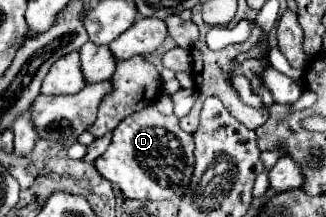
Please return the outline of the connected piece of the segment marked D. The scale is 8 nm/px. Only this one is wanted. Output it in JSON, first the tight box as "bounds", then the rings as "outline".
{"bounds":[94,105,194,201],"outline":[[[148,105],[138,113],[126,117],[112,133],[112,143],[100,155],[94,165],[98,167],[100,175],[106,177],[112,185],[118,185],[126,199],[138,201],[170,201],[180,199],[186,189],[190,187],[190,179],[194,173],[194,137],[180,129],[176,115],[160,115],[156,105]]]}

